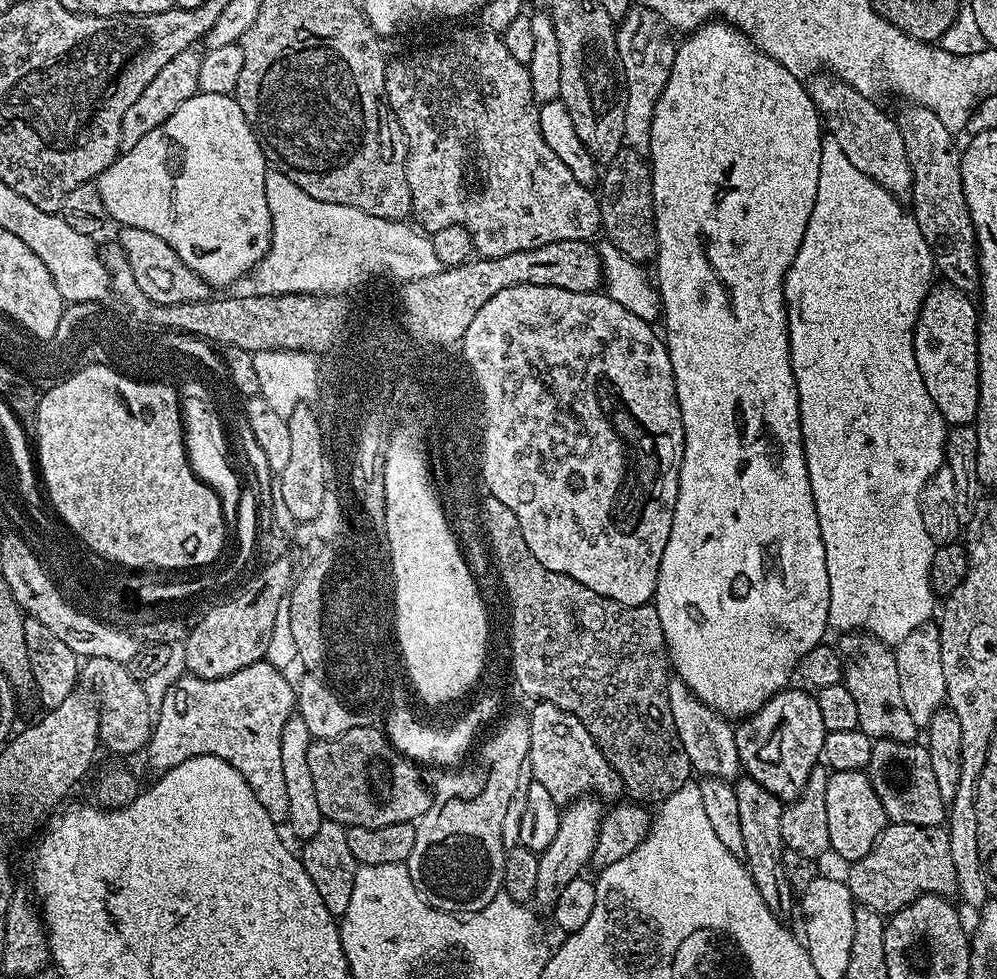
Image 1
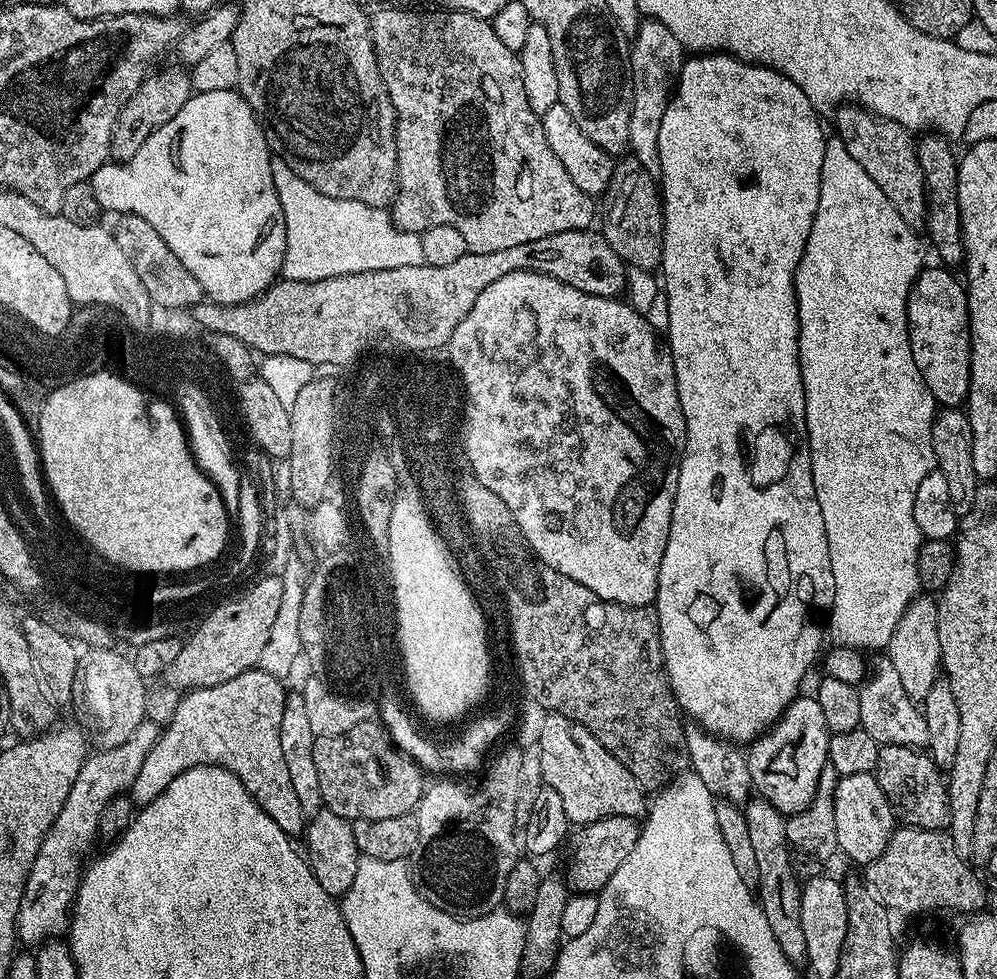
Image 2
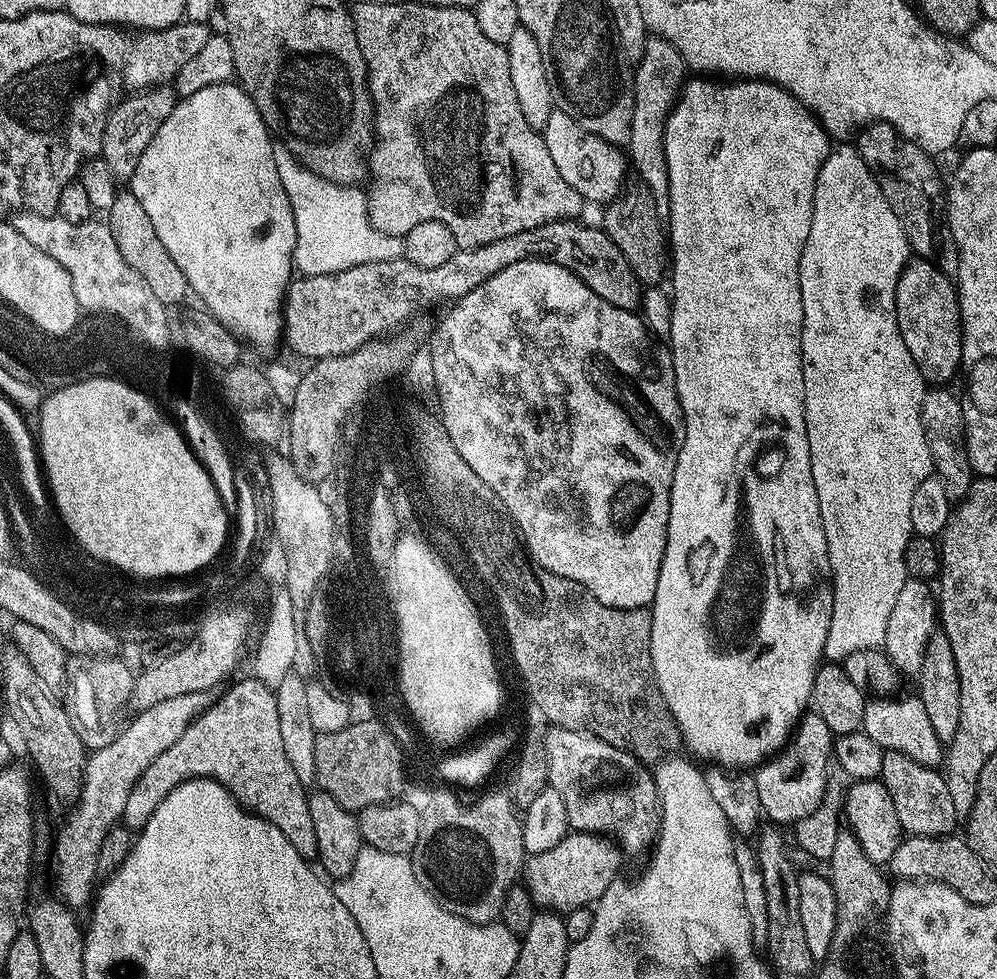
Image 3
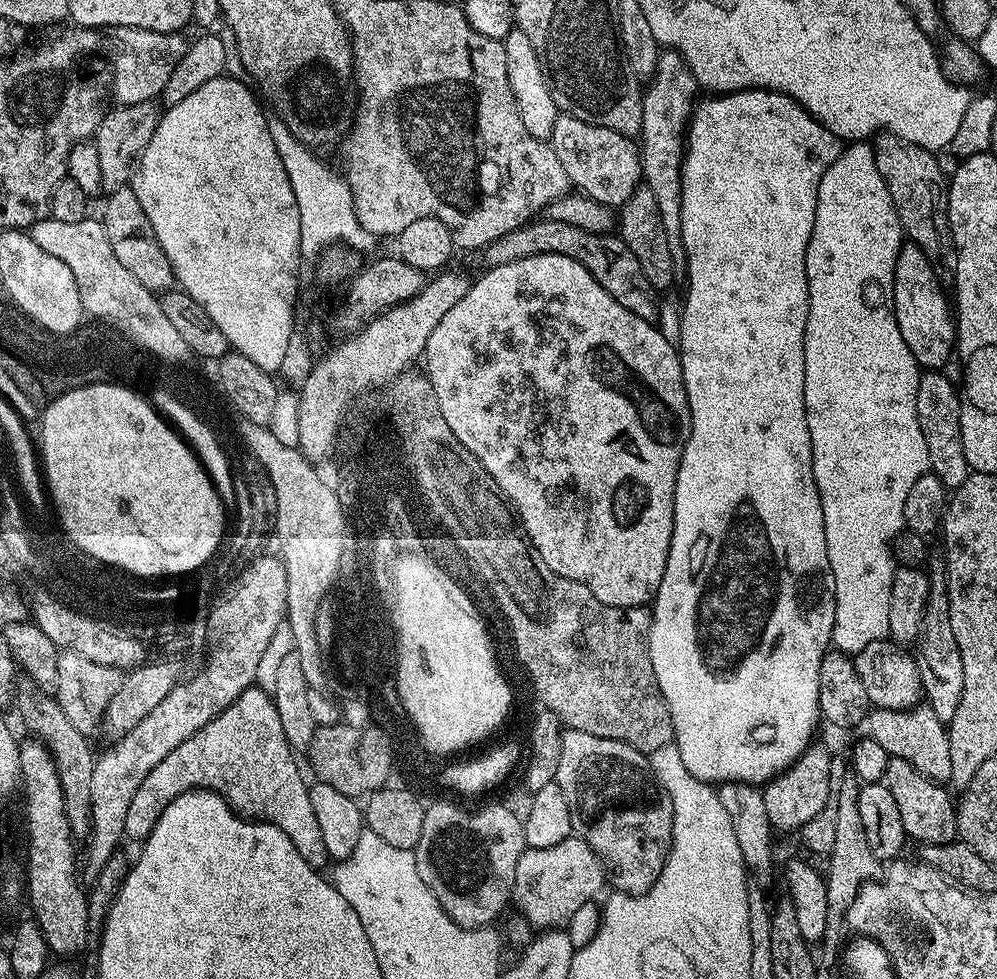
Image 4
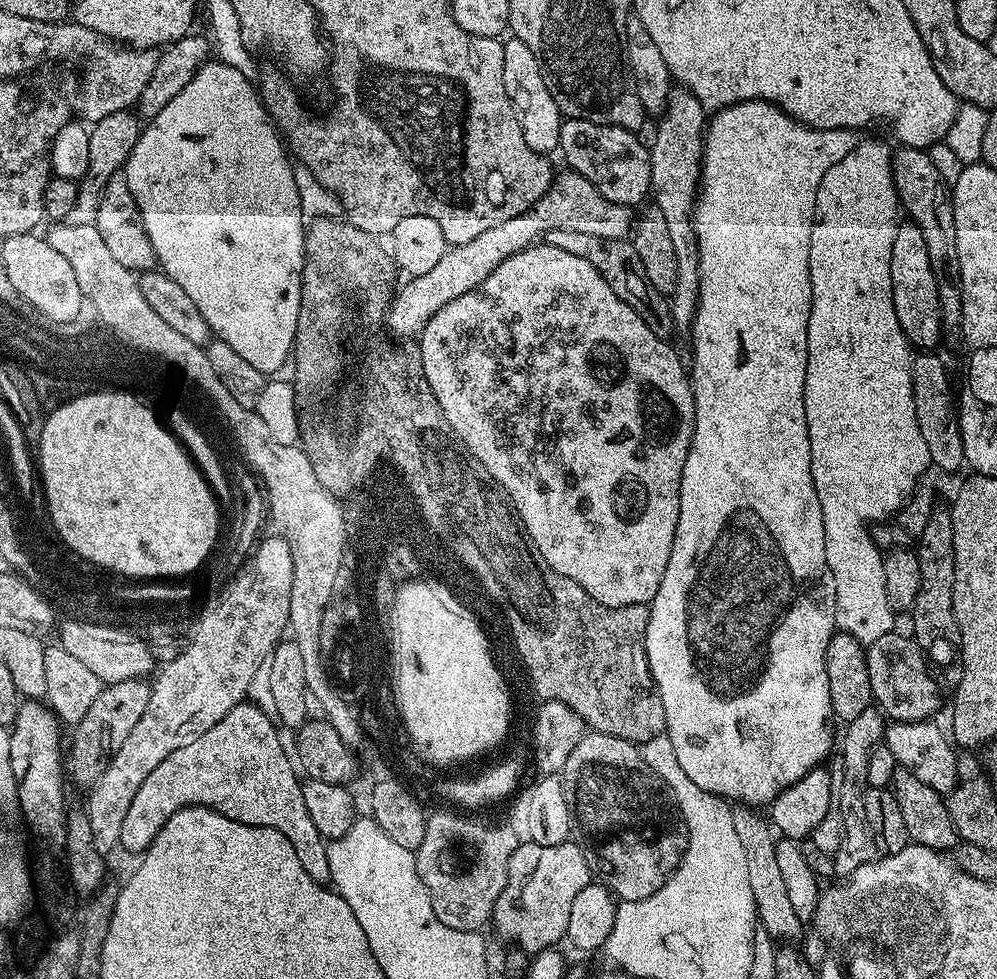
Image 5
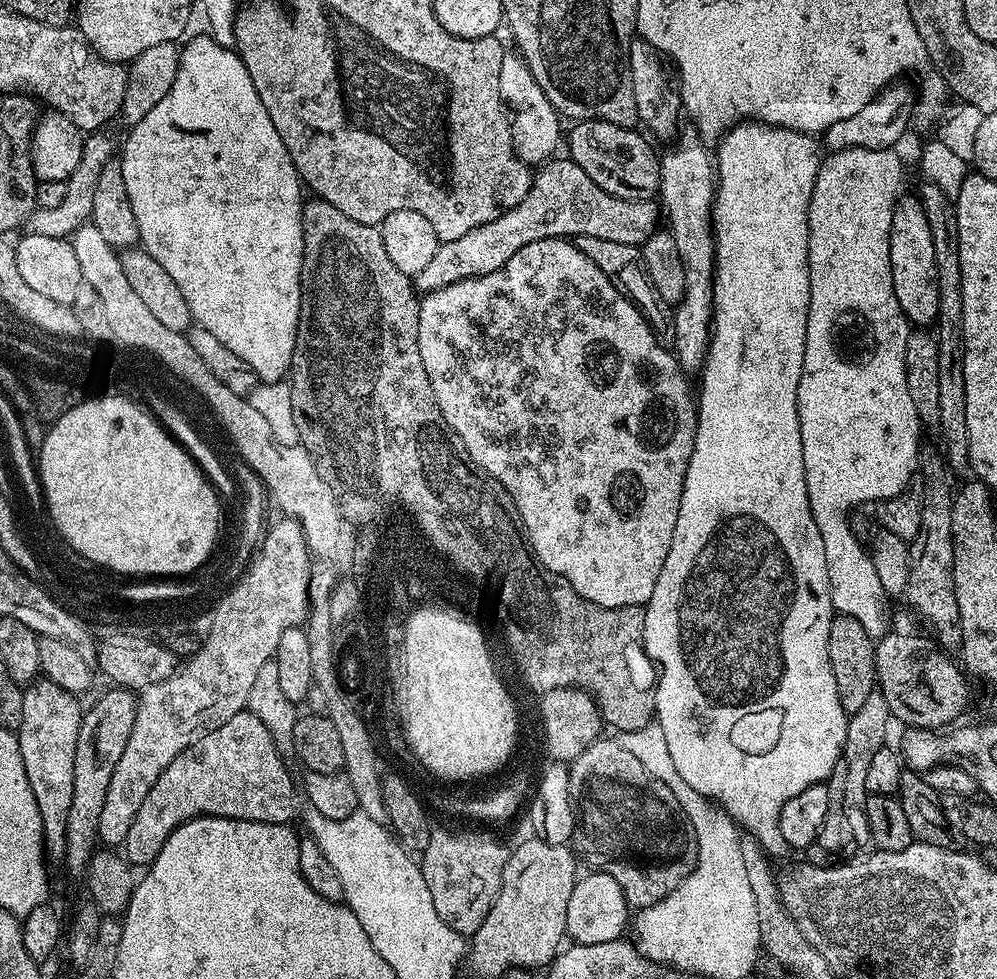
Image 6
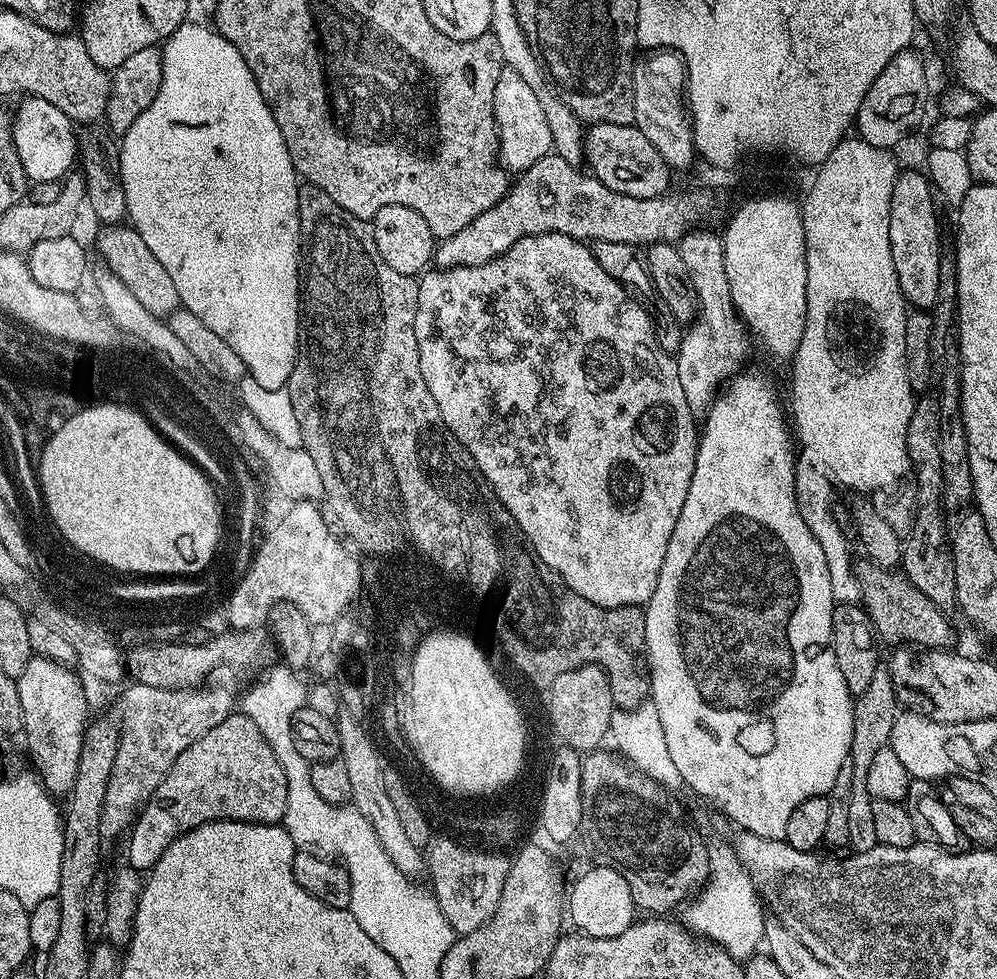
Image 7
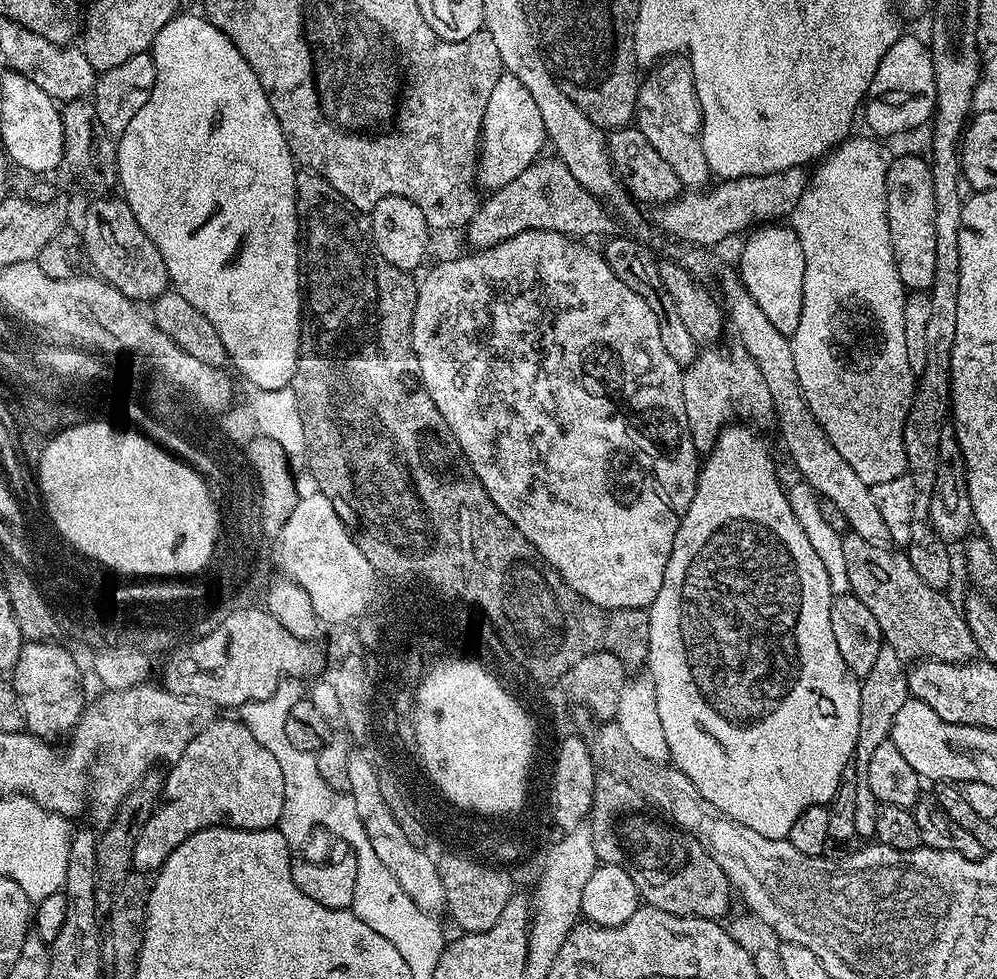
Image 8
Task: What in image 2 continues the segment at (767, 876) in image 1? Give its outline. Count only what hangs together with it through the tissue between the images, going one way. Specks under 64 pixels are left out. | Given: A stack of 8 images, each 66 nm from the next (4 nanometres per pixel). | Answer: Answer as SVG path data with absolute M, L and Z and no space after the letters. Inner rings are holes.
M759 798L749 799L742 811L754 849L754 858L758 862L758 899L766 914L766 922L770 922L770 930L774 930L774 942L782 946L782 954L786 954L788 960L807 961L806 937L802 934L802 884L799 879L796 881L796 872L792 869L793 853L786 838L786 818L774 810L770 802Z

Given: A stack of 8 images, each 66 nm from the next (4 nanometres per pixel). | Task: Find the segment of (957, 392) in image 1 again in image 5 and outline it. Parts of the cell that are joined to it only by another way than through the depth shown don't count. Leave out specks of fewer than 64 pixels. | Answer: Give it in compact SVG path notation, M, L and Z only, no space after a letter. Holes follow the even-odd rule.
M904 222L896 229L894 250L890 250L890 278L894 310L898 314L898 326L902 326L902 334L906 334L913 349L935 349L932 347L942 340L938 282L934 282L934 270L930 270L930 254L926 251L926 238L922 238L922 230L918 230L916 224Z

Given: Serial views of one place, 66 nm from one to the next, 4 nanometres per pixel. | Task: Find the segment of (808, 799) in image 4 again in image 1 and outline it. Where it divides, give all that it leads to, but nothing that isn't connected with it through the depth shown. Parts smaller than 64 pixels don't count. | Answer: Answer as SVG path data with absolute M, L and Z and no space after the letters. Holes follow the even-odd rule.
M789 686L783 692L774 694L757 712L743 717L735 725L741 769L754 782L758 782L758 786L766 786L766 790L770 790L770 794L777 796L781 802L791 802L800 797L810 778L810 770L821 759L824 751L822 710L818 710L818 702L811 691L800 688Z

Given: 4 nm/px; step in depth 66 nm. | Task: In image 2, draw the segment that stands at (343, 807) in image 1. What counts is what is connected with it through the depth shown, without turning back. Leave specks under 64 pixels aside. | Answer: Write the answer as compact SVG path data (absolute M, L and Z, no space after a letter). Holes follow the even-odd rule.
M356 724L350 726L342 734L334 738L316 737L314 746L314 766L318 769L318 783L322 790L324 807L330 809L347 820L377 820L378 818L398 818L411 812L420 803L426 787L426 780L420 777L422 768L409 755L405 755L399 747L388 748L388 740L384 740L384 732L380 732L380 750L378 746L368 742L368 748L360 750L356 746Z

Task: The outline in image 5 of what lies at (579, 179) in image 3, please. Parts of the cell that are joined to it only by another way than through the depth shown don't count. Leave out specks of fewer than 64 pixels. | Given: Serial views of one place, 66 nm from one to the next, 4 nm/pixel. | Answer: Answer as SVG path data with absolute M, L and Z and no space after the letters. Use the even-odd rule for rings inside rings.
M565 119L560 126L559 155L564 155L564 160L569 169L582 174L586 179L596 185L599 192L608 200L621 202L643 201L652 191L652 179L650 178L649 149L640 145L641 137L635 132L627 132L625 128L615 128L609 124L595 124L589 120Z

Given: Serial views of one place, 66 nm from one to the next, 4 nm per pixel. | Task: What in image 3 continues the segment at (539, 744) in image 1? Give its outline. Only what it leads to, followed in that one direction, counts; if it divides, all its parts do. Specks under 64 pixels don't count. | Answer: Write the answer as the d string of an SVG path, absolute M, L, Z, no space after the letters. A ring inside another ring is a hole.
M553 727L547 734L548 784L562 794L569 829L607 834L627 855L628 852L632 856L639 852L647 853L660 835L660 793L653 773L644 769L647 767L637 756L631 756L618 746L610 746L610 742L591 736L589 732L581 732L578 728Z

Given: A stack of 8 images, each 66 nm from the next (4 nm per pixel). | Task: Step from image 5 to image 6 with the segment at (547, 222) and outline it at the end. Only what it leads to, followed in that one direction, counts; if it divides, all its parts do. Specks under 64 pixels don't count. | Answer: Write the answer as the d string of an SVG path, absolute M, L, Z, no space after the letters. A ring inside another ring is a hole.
M553 158L543 165L533 175L530 190L518 206L506 210L502 218L494 218L494 222L486 222L482 226L474 226L474 230L462 234L462 238L454 238L454 242L440 244L434 254L434 259L414 277L414 288L417 293L427 294L437 292L454 282L462 282L466 278L474 278L482 274L490 274L498 270L514 254L518 254L518 240L528 240L533 246L539 245L540 240L552 240L555 236L589 236L590 238L607 238L609 242L626 242L643 246L646 238L658 230L662 220L662 208L655 199L627 200L618 198L614 194L606 194L602 186L582 166L578 166L571 158Z

